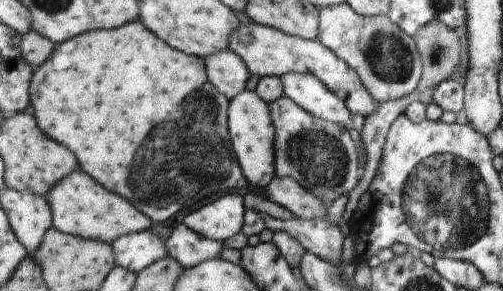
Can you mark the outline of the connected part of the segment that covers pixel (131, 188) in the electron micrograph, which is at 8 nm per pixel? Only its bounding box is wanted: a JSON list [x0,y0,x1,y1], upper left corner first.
[29,20,246,224]

